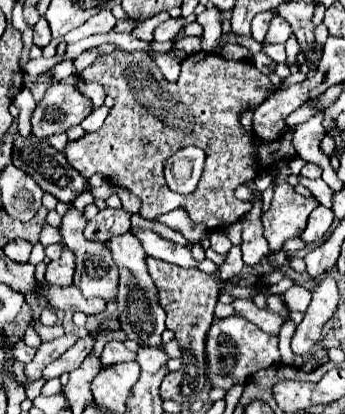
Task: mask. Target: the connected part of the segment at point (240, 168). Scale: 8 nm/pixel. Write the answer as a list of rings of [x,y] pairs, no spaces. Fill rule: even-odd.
[[[116,49],[112,53],[100,55],[86,71],[82,71],[80,77],[86,81],[102,83],[106,95],[114,97],[116,105],[110,109],[110,113],[108,113],[104,125],[98,129],[98,133],[86,133],[82,139],[70,141],[70,145],[66,147],[68,163],[74,169],[78,169],[78,173],[82,173],[86,179],[90,179],[94,173],[100,173],[110,183],[114,183],[118,187],[126,187],[132,193],[136,193],[142,199],[142,211],[140,211],[142,217],[156,217],[156,215],[162,215],[162,213],[182,207],[188,213],[190,221],[194,221],[194,223],[204,223],[210,229],[228,227],[228,225],[236,223],[242,215],[246,215],[252,207],[250,203],[238,201],[234,197],[236,187],[254,179],[258,169],[270,167],[270,163],[276,165],[280,159],[286,159],[296,153],[292,139],[290,139],[292,127],[286,135],[282,135],[274,143],[262,143],[258,139],[250,139],[250,135],[246,135],[246,131],[242,131],[242,123],[238,123],[238,111],[242,111],[242,107],[252,107],[252,105],[264,103],[266,97],[272,95],[272,91],[278,91],[278,87],[284,87],[284,85],[272,87],[270,79],[266,75],[262,75],[254,67],[252,61],[232,61],[232,59],[226,59],[216,53],[198,51],[198,53],[188,55],[180,63],[180,77],[178,77],[178,81],[170,83],[164,79],[164,75],[156,67],[150,53]],[[190,145],[200,147],[206,153],[206,165],[204,165],[202,179],[194,193],[172,195],[172,191],[166,187],[166,181],[164,181],[164,163],[178,149],[190,147]]]

